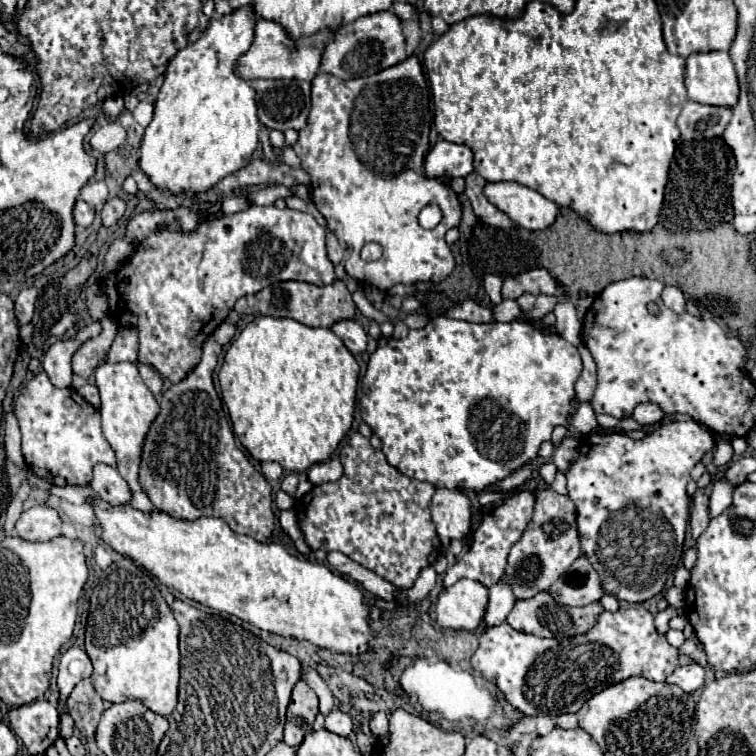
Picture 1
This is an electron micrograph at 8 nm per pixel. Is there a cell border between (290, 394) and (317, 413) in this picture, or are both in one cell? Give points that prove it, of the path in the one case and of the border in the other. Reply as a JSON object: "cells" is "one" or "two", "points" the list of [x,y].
{"cells":"one","points":[[315,404]]}

